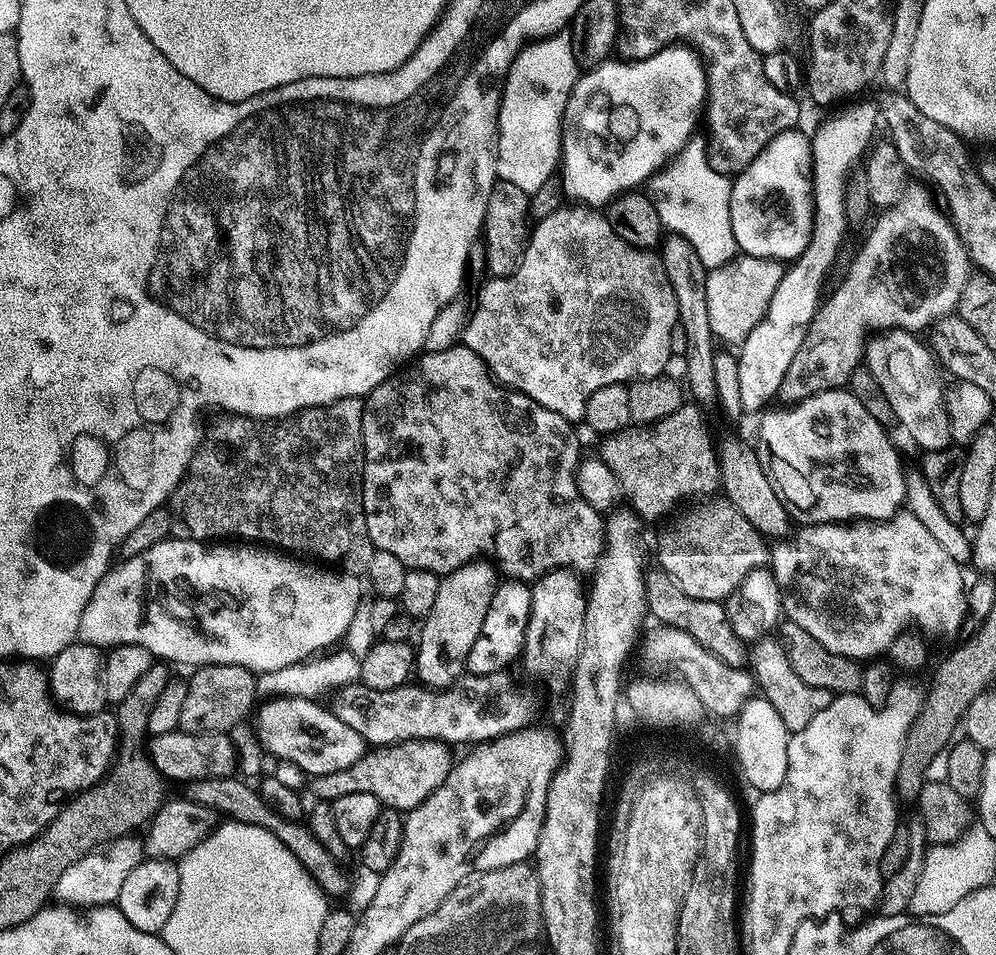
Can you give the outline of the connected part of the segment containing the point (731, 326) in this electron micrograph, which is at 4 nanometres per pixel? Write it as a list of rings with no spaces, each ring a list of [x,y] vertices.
[[[743,254],[722,267],[711,269],[704,289],[712,334],[719,341],[722,339],[734,346],[742,345],[767,312],[784,274],[785,267],[781,261]]]

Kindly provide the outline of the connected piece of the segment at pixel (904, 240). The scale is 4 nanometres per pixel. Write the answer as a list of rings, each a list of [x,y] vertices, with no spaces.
[[[912,182],[907,185],[903,196],[896,204],[885,207],[879,214],[881,214],[881,216],[878,217],[879,215],[877,215],[875,217],[875,220],[877,219],[876,225],[869,230],[868,237],[864,240],[864,245],[857,250],[856,257],[853,258],[852,265],[849,266],[848,273],[844,276],[844,281],[833,290],[832,297],[830,297],[828,301],[825,299],[823,303],[819,305],[813,315],[813,320],[809,322],[808,329],[805,331],[804,341],[799,347],[796,355],[794,355],[794,358],[791,359],[790,366],[787,367],[786,376],[782,379],[778,396],[780,400],[785,400],[783,402],[785,405],[794,405],[800,400],[810,398],[819,392],[829,392],[832,388],[844,388],[848,383],[848,379],[854,374],[854,370],[861,367],[862,361],[864,360],[864,349],[868,347],[870,334],[879,334],[894,328],[903,328],[906,332],[920,334],[923,333],[923,328],[929,327],[928,329],[931,329],[933,327],[931,324],[934,323],[935,320],[940,320],[943,316],[950,315],[951,312],[953,315],[953,313],[957,311],[960,295],[962,294],[962,290],[966,286],[966,282],[970,275],[970,257],[955,224],[942,211],[941,205],[939,208],[939,206],[932,201],[931,194],[928,193],[922,185],[914,184],[914,182]]]

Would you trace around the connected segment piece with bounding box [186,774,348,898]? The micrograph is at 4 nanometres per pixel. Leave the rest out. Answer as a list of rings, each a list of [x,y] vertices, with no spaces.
[[[236,774],[230,776],[211,776],[205,780],[190,780],[186,784],[186,788],[188,788],[186,796],[187,799],[198,802],[202,806],[212,809],[217,814],[225,812],[228,815],[225,817],[231,818],[235,823],[253,824],[259,828],[267,828],[290,850],[290,854],[294,854],[294,858],[298,858],[298,862],[302,862],[302,866],[316,879],[316,885],[324,893],[332,898],[342,895],[348,888],[348,880],[344,877],[343,870],[340,869],[343,868],[341,863],[336,861],[326,851],[322,846],[322,842],[318,842],[318,838],[314,838],[314,834],[308,829],[307,823],[282,819],[261,798],[259,791],[253,785],[251,788],[248,784],[251,783],[247,779],[241,778]]]

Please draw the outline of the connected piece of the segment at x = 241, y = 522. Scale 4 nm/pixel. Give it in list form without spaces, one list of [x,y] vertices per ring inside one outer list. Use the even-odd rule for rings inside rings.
[[[347,396],[323,408],[304,408],[278,420],[240,416],[240,422],[234,426],[234,414],[221,415],[222,428],[218,428],[218,432],[224,436],[218,434],[210,442],[197,444],[188,469],[171,494],[175,539],[216,542],[221,538],[239,538],[244,542],[263,542],[285,553],[299,554],[363,577],[376,553],[366,530],[362,498],[363,413],[363,399]]]

